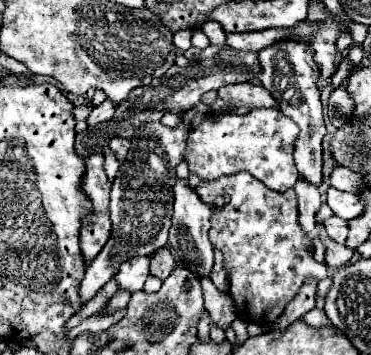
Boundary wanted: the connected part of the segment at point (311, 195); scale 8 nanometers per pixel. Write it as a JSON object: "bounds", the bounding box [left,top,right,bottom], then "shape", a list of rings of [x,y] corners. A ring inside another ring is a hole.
{"bounds":[294,178,322,232],"shape":[[[302,178],[296,182],[294,186],[296,194],[298,194],[298,204],[300,204],[300,226],[304,232],[312,232],[314,224],[316,224],[316,210],[322,204],[320,192],[314,184],[310,184],[308,180],[304,182]]]}

